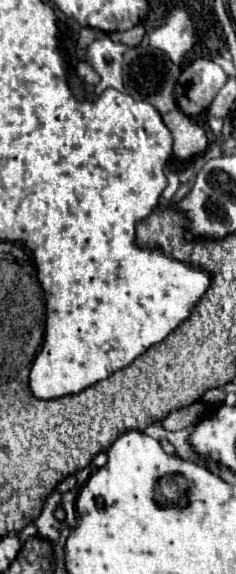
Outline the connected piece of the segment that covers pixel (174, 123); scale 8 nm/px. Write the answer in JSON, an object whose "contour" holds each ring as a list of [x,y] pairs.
{"contour":[[[172,110],[164,116],[166,128],[174,138],[174,156],[180,160],[190,160],[206,150],[208,138],[204,129],[192,122],[182,110]]]}

